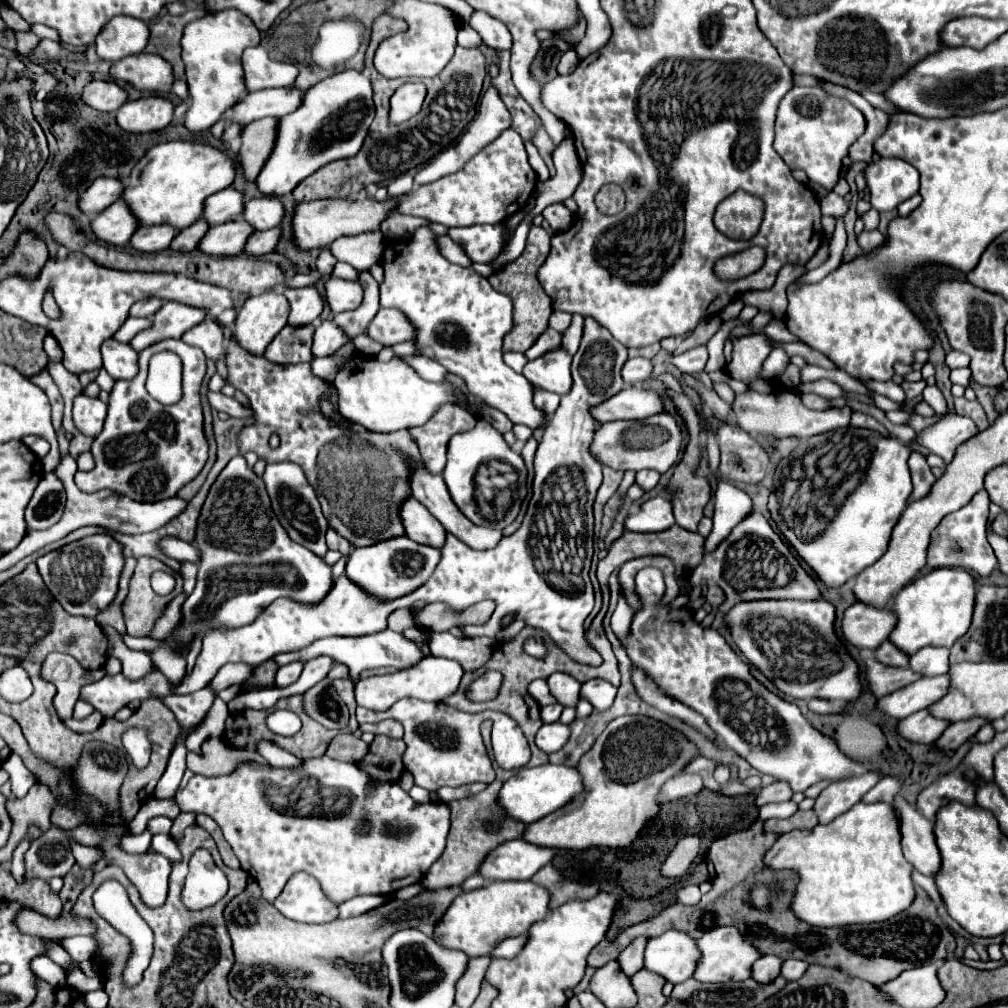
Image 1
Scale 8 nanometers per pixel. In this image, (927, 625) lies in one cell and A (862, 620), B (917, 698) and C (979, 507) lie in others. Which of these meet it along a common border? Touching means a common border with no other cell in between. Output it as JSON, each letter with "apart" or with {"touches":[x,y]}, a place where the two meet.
{"A":{"touches":[895,621]},"B":"apart","C":{"touches":[958,568]}}

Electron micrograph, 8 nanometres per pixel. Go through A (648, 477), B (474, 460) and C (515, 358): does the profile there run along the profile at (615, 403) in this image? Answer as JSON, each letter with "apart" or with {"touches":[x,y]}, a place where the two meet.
{"A":"apart","B":"apart","C":"apart"}

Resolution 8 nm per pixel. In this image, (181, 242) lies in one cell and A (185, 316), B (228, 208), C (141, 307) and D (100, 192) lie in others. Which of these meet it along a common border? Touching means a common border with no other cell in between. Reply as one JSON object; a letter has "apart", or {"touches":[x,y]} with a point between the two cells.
{"A":"apart","B":{"touches":[206,220]},"C":"apart","D":"apart"}

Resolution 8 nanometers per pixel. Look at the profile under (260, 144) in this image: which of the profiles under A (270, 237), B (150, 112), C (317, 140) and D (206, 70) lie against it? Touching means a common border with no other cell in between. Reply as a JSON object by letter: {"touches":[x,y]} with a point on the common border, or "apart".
{"A":"apart","B":"apart","C":{"touches":[271,150]},"D":"apart"}

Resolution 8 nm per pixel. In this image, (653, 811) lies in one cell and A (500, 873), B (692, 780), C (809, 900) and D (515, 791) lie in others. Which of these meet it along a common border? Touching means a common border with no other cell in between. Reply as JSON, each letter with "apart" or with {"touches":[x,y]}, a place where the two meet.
{"A":{"touches":[540,844]},"B":{"touches":[664,784]},"C":"apart","D":{"touches":[567,803]}}

